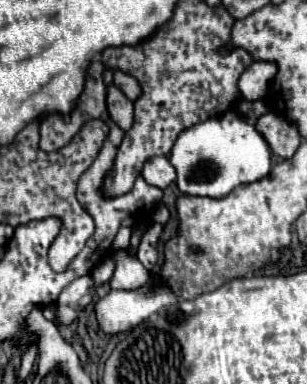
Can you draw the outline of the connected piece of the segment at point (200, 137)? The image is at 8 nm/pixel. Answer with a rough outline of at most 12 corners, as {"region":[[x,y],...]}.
{"region":[[230,110],[186,128],[182,194],[224,198],[266,178],[272,152]]}

